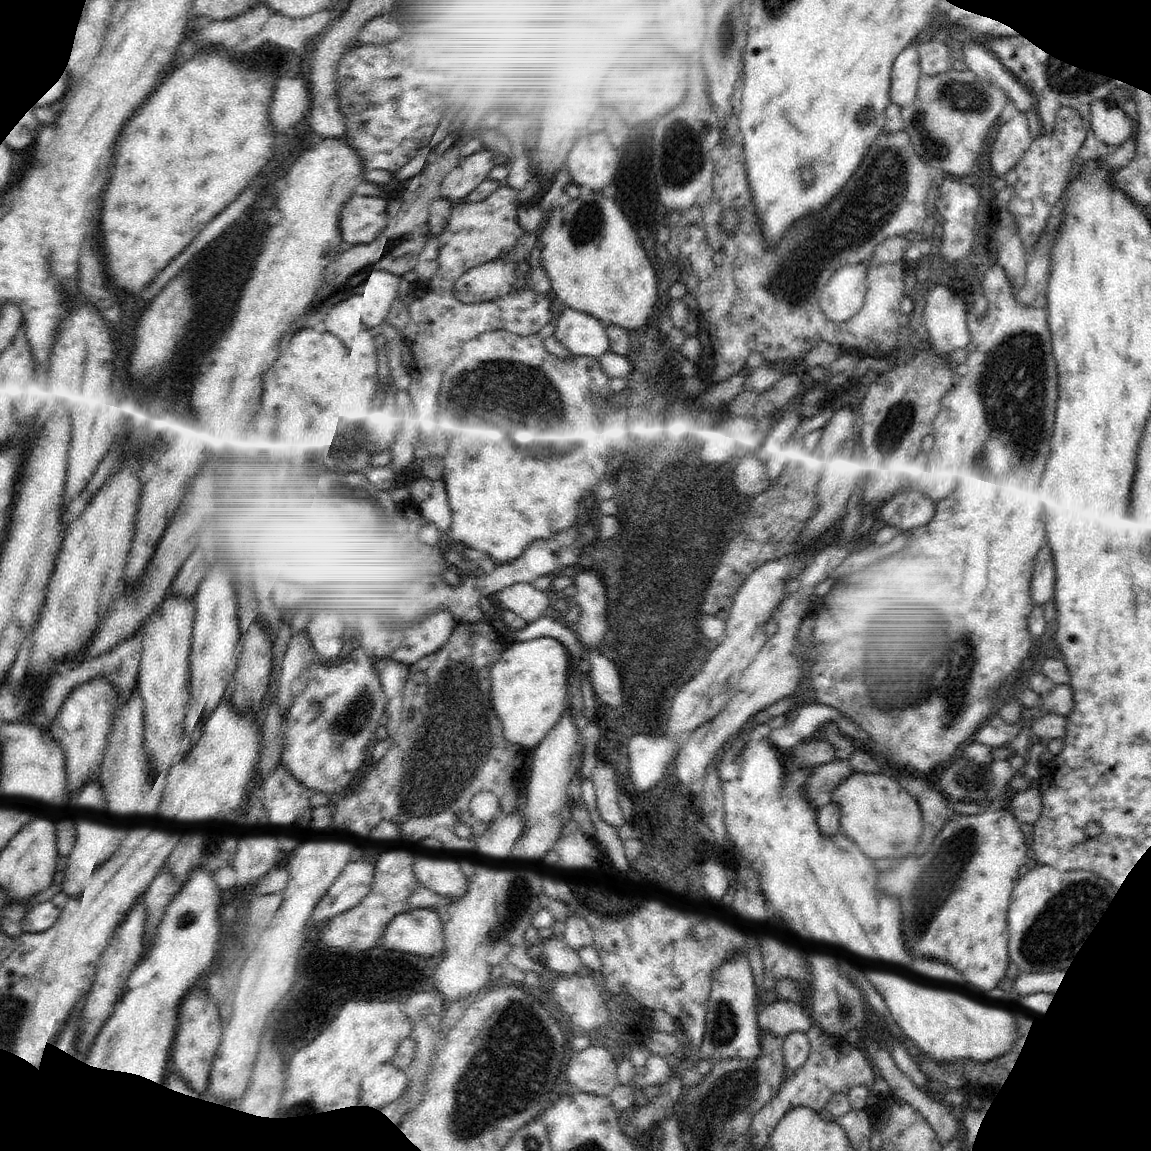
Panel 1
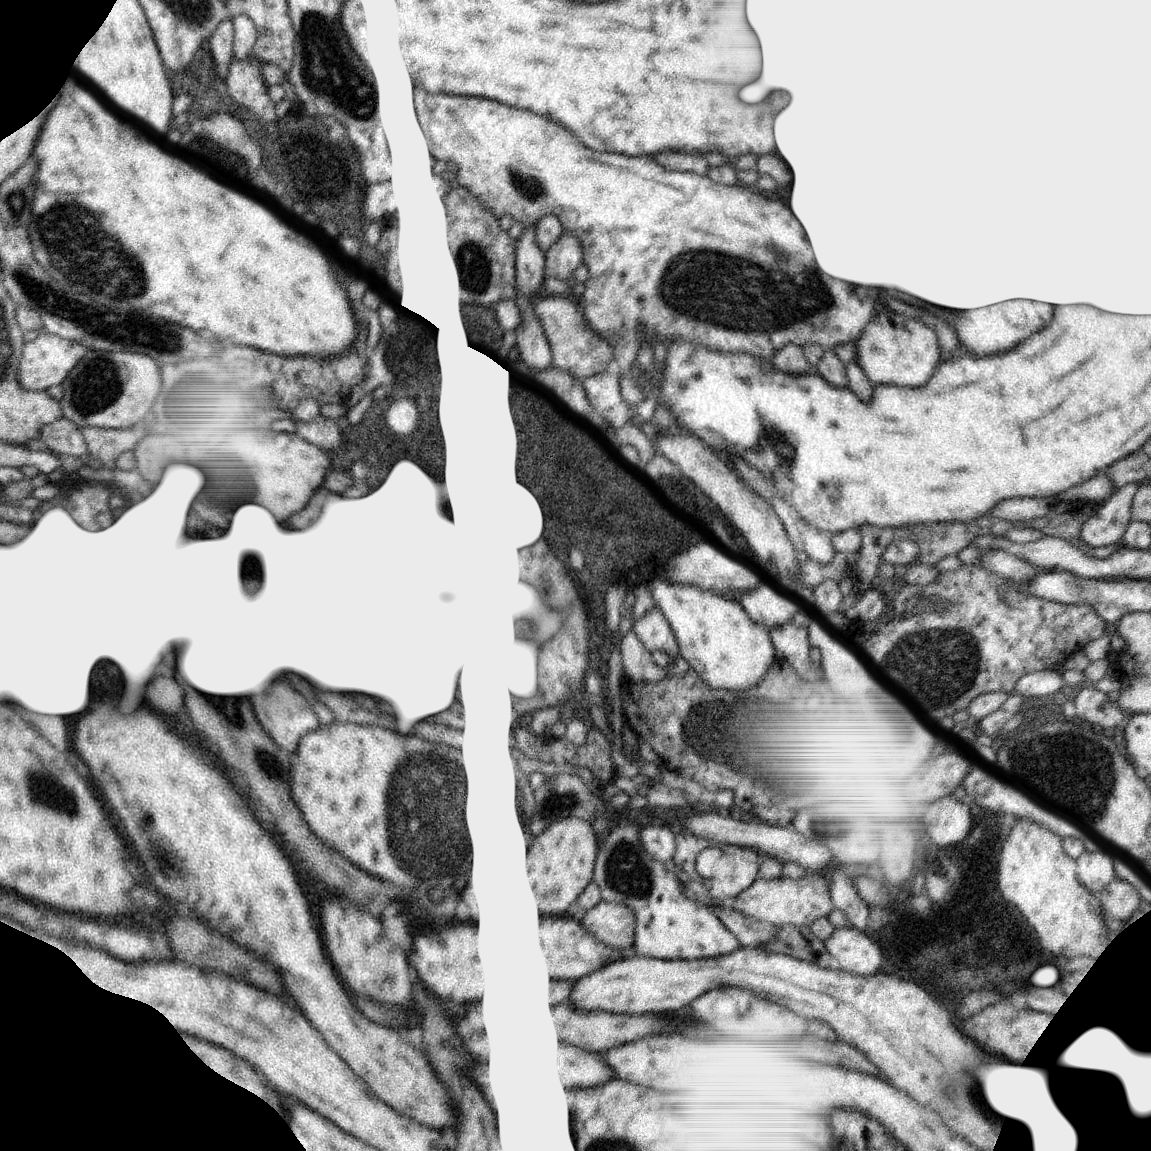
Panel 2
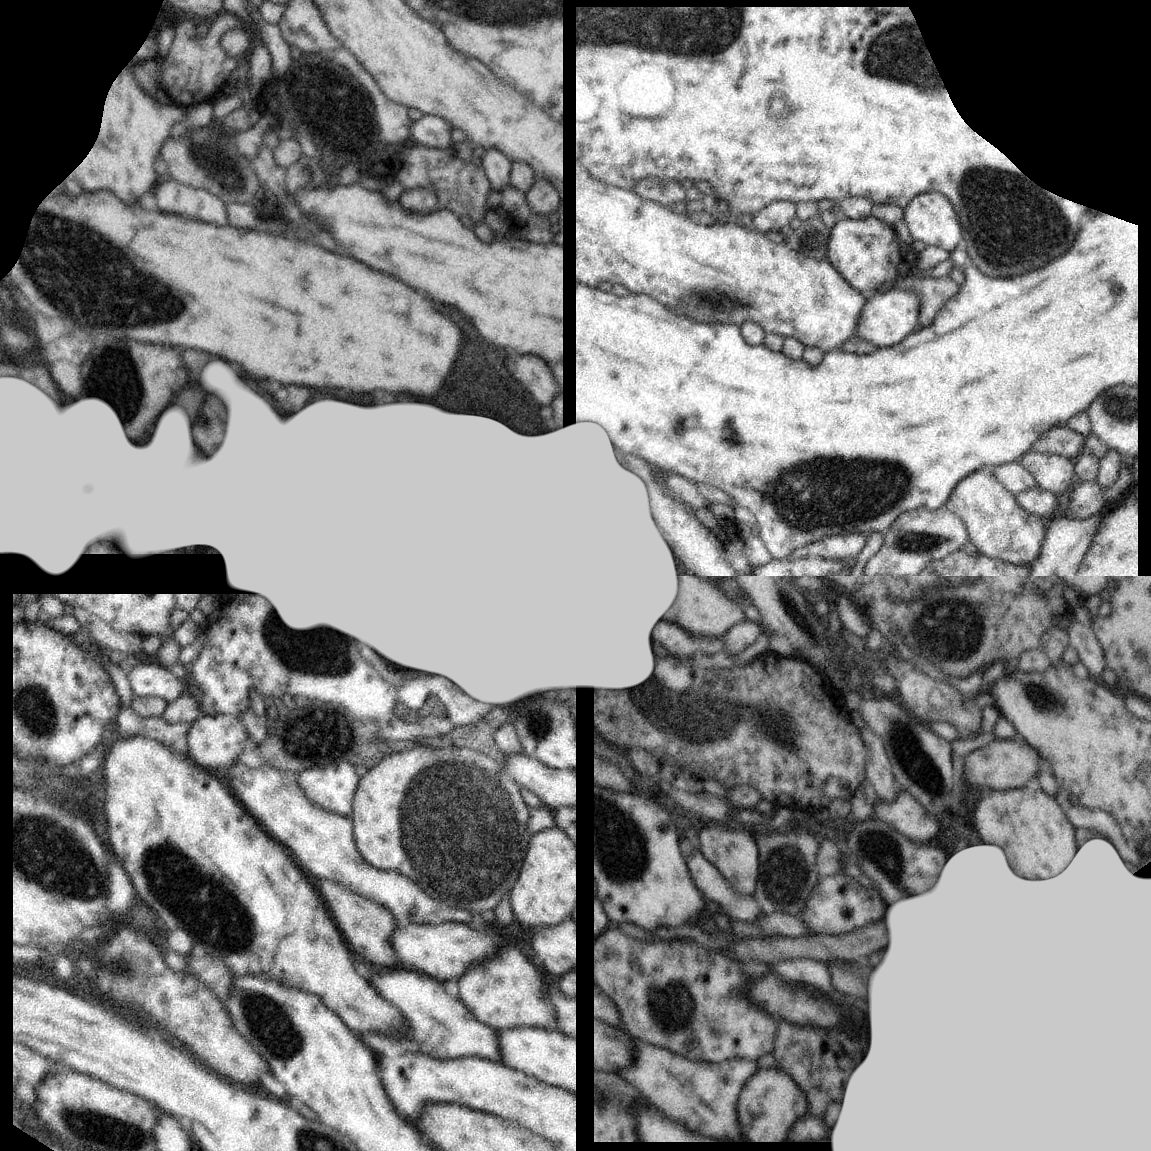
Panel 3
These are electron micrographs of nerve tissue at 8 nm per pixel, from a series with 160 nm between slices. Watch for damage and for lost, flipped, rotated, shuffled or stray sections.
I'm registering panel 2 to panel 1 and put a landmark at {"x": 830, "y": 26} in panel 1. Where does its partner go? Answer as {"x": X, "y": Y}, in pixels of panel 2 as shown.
{"x": 134, "y": 214}

